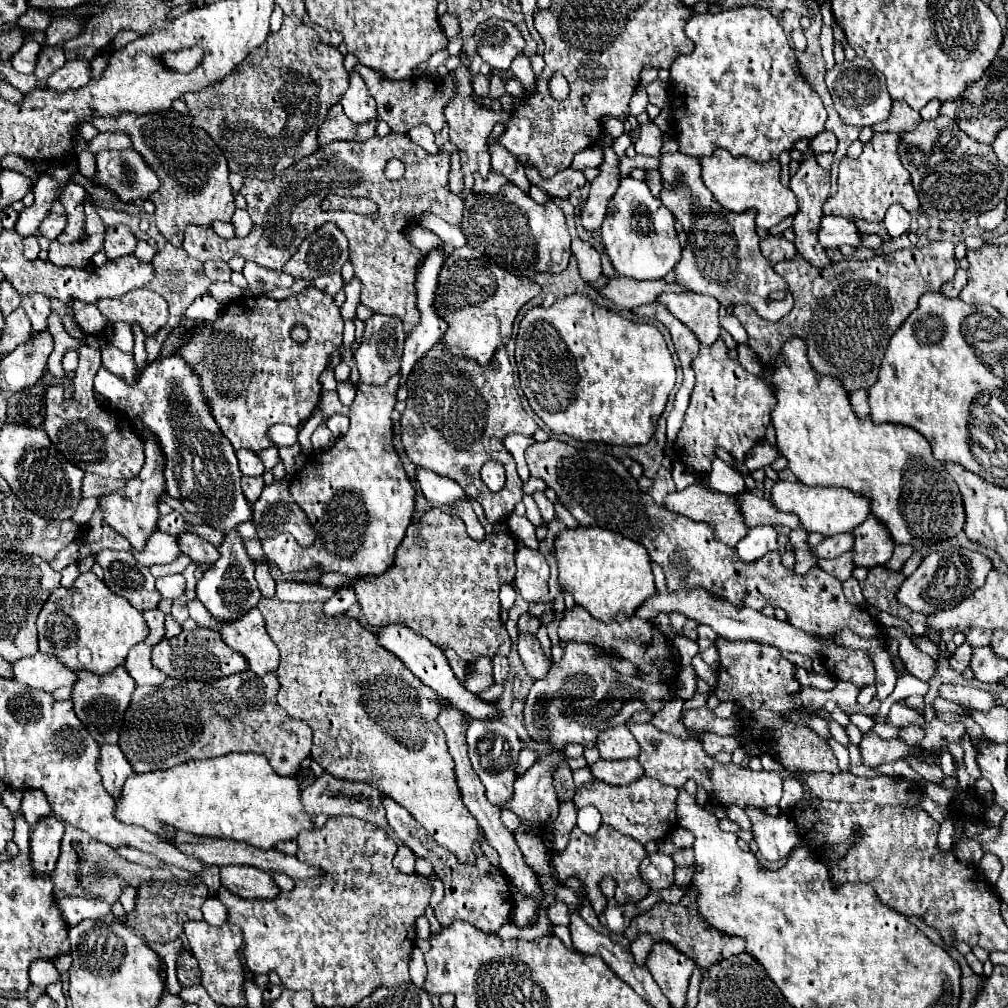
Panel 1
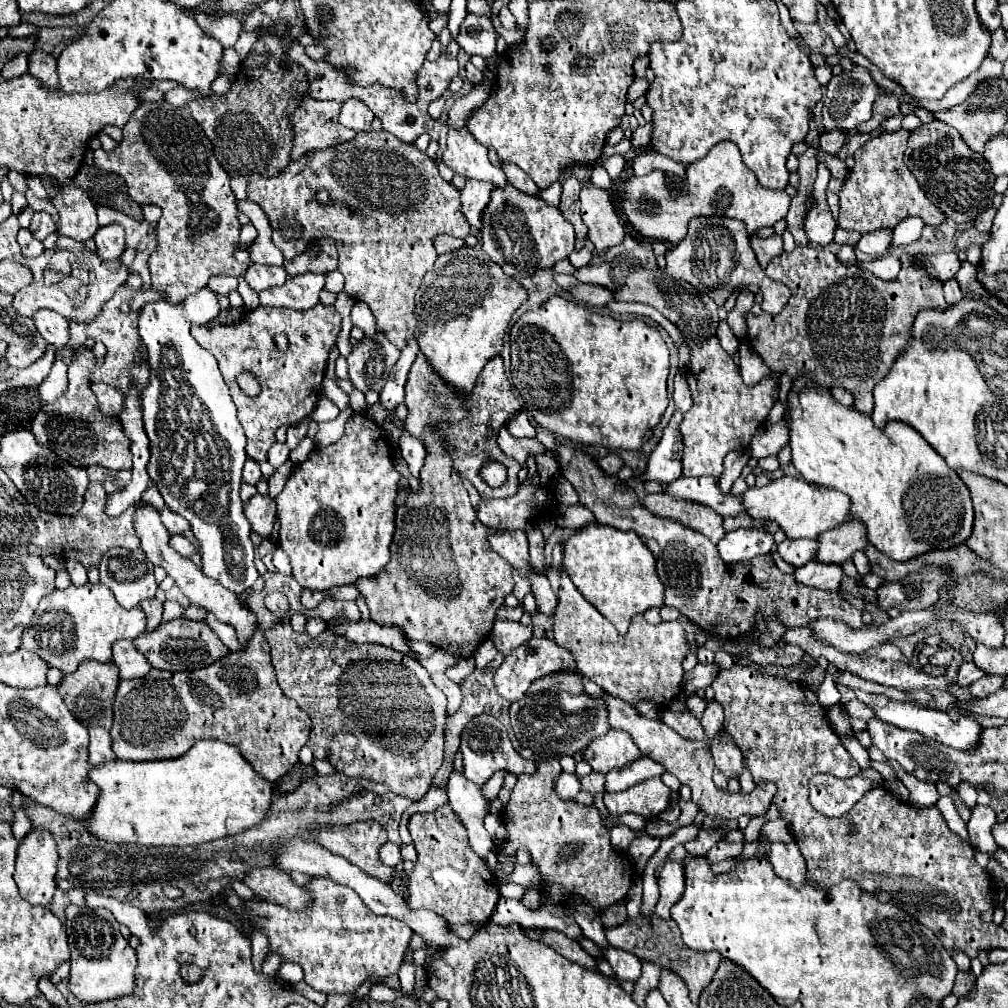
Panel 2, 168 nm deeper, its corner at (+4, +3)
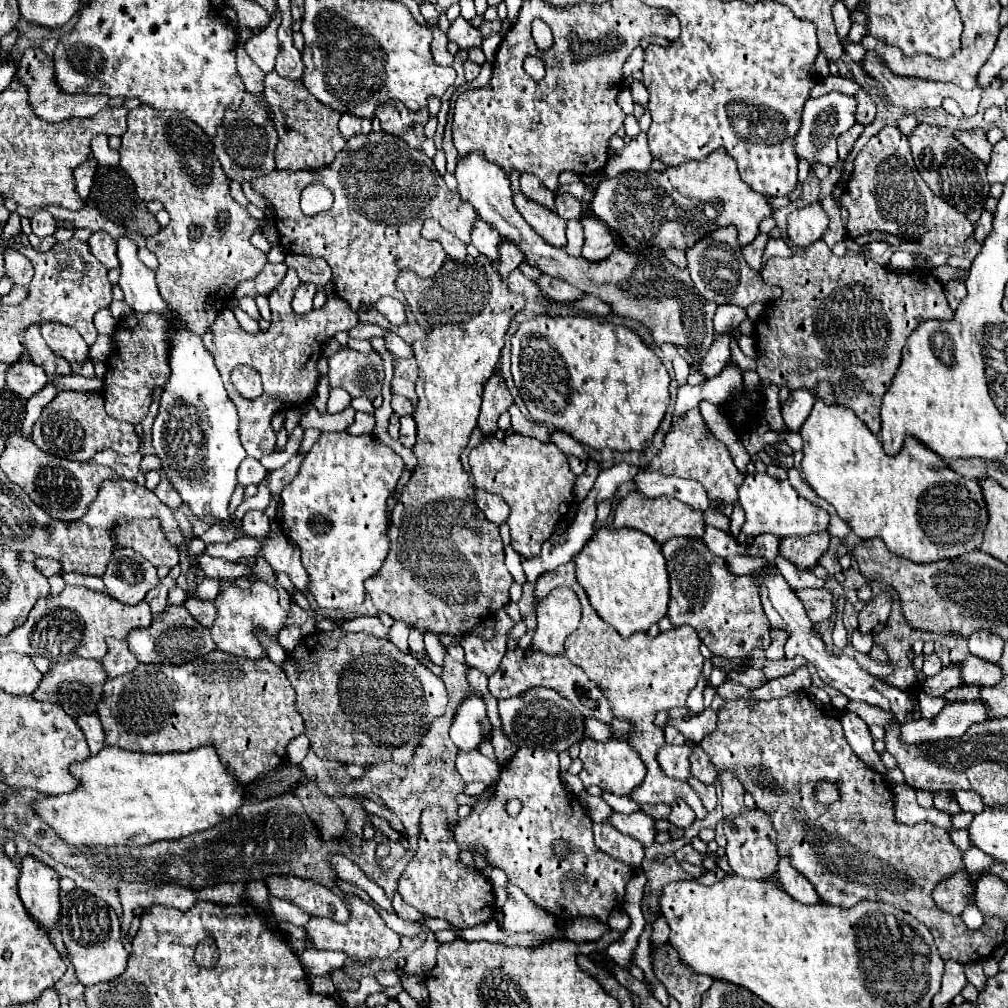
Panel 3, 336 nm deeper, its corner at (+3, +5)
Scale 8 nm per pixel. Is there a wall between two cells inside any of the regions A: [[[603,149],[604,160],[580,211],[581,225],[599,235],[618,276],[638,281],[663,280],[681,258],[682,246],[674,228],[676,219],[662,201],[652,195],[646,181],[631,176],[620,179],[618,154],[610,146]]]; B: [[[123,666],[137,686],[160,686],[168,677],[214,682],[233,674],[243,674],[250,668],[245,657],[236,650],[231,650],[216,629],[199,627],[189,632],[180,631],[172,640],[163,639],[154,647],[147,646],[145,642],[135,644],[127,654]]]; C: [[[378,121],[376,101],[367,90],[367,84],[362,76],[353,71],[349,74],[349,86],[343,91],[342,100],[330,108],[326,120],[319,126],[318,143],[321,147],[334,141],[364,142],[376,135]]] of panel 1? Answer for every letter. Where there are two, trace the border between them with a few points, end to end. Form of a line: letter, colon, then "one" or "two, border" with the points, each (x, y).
A: two, border (620, 179), (608, 201), (608, 208), (601, 222), (599, 234)
B: two, border (153, 647), (150, 651), (151, 663), (168, 676)
C: two, border (340, 103), (345, 115), (352, 121), (360, 123), (373, 118), (376, 119)

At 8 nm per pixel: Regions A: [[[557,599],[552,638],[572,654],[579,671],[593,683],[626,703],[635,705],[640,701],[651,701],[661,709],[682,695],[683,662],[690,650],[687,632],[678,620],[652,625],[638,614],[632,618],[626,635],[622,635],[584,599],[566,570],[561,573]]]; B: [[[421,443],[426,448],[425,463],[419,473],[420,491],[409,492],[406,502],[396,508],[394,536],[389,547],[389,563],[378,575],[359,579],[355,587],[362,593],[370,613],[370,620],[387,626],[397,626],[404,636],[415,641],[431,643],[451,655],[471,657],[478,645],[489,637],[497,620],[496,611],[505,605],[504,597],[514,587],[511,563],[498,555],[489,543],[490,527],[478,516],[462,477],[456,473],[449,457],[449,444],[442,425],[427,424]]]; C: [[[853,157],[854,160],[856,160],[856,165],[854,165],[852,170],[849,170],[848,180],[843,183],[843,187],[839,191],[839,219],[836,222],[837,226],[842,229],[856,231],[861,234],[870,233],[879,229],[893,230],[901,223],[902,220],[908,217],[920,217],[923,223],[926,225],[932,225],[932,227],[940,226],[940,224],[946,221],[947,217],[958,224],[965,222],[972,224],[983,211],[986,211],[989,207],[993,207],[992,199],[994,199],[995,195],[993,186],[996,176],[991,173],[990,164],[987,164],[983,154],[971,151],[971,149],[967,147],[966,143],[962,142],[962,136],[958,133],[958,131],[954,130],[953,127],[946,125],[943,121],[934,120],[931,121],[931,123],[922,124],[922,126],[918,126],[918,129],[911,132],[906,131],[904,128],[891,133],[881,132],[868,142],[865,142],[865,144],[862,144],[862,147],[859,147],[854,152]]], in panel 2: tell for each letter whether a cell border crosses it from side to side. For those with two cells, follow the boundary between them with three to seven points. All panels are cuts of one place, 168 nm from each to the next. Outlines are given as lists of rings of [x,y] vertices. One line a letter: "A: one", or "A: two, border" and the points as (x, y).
A: one
B: one
C: two, border (910, 132), (902, 155), (904, 164), (917, 180), (925, 196), (947, 216)

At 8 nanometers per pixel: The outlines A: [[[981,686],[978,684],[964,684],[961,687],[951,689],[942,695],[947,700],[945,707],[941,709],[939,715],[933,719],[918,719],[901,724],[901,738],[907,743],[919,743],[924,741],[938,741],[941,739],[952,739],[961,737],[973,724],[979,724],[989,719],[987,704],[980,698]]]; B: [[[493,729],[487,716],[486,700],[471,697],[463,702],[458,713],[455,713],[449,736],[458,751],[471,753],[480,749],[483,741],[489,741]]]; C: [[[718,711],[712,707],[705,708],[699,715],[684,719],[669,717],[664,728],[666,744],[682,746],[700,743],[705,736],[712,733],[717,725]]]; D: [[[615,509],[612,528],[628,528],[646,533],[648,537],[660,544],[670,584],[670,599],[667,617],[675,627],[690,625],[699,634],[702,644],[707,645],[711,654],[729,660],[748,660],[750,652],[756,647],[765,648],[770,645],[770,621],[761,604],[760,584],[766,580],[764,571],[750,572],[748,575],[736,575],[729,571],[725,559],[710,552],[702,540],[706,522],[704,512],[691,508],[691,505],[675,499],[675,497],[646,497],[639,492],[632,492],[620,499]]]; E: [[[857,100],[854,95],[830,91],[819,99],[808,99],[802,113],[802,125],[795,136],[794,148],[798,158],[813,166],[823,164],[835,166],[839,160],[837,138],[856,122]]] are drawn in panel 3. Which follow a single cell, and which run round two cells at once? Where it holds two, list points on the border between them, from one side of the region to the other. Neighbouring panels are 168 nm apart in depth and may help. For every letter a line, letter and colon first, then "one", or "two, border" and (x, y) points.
A: two, border (979, 698), (963, 700), (948, 702)
B: one
C: two, border (666, 726), (674, 726), (689, 742)
D: two, border (701, 538), (677, 534), (660, 544)
E: one

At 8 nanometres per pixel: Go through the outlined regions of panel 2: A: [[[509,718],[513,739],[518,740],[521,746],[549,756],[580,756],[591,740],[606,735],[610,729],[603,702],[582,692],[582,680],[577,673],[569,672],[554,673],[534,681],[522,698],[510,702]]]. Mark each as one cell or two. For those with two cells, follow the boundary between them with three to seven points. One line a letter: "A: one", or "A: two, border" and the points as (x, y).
A: one

